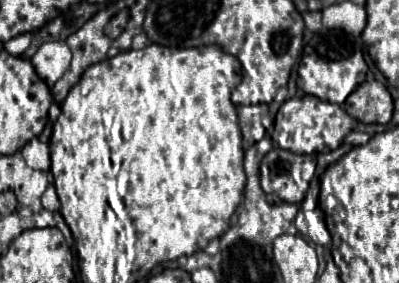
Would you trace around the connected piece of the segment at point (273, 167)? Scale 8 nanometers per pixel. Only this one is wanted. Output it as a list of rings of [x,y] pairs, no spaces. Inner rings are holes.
[[[274,147],[260,163],[260,185],[264,193],[274,193],[282,201],[300,203],[316,170],[313,155],[296,155]]]

